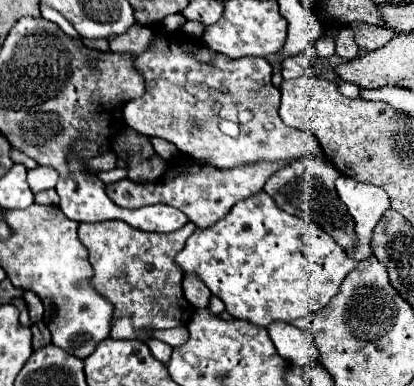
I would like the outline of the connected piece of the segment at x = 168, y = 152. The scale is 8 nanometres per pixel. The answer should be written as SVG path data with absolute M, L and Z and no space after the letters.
M151 138L151 144L153 144L155 152L157 152L157 154L159 154L163 160L169 160L171 156L175 156L175 154L177 154L177 148L175 148L173 144L165 142L165 140L159 140L159 138Z

